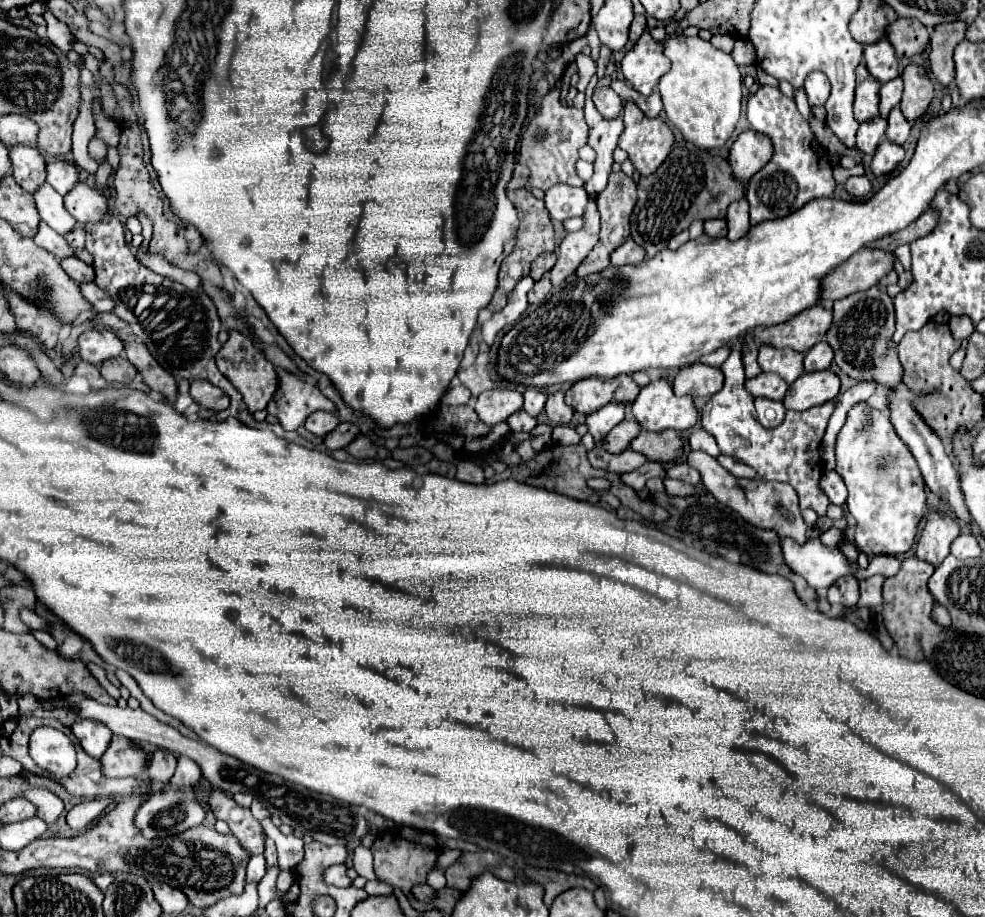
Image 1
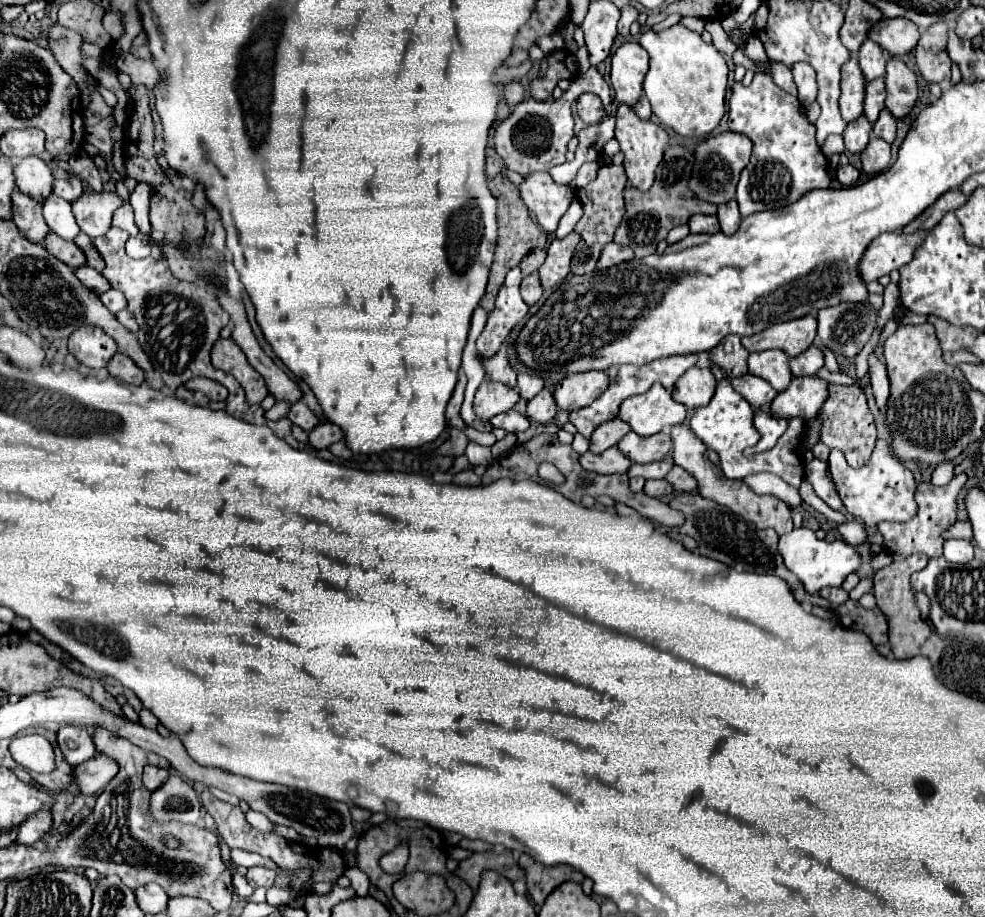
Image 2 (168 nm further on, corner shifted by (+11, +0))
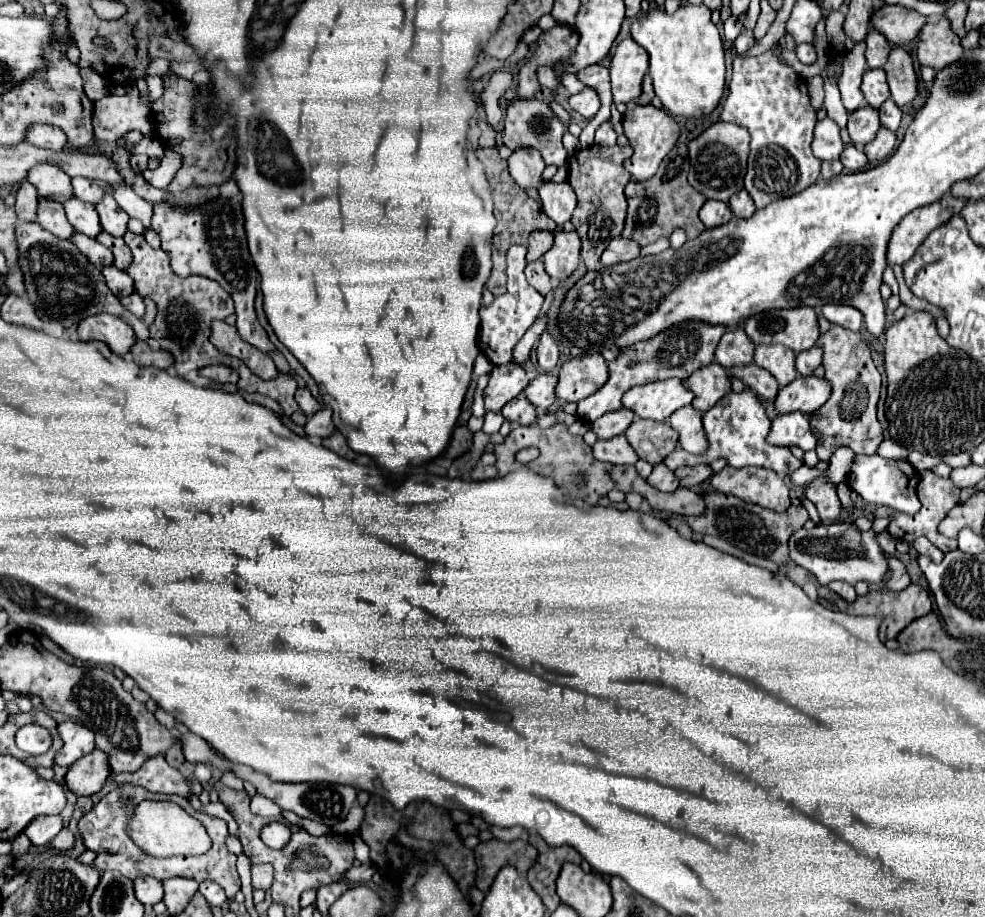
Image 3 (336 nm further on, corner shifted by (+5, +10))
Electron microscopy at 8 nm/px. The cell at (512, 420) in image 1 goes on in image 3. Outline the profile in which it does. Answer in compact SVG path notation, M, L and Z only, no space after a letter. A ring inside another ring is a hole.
M515 397L515 399L511 399L511 401L501 409L501 415L503 415L507 421L517 423L517 425L529 425L529 423L535 423L535 419L537 419L535 407L533 407L525 397Z

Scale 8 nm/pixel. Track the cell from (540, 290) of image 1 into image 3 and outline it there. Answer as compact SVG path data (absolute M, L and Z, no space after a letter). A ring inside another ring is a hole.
M541 259L539 261L533 261L533 263L527 263L525 275L527 275L529 285L535 287L541 295L547 295L551 291L551 279L545 273L545 267L543 267L543 261Z

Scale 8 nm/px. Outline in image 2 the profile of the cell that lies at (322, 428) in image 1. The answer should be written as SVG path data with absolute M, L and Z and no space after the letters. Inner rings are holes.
M297 401L297 403L291 405L291 409L287 413L287 419L293 421L295 425L299 425L303 431L311 431L317 425L317 419L315 419L313 411L303 401Z

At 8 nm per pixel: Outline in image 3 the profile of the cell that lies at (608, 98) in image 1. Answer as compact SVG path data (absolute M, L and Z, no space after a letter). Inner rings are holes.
M585 87L581 93L577 95L571 95L569 99L569 105L585 119L593 119L601 107L601 101L599 101L599 95L595 89L591 87Z

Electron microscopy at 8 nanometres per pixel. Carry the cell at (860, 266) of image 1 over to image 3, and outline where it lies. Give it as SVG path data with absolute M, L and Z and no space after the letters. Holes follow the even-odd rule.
M943 195L937 203L909 213L901 221L901 225L897 225L897 229L893 229L893 237L889 241L887 263L903 265L905 261L909 261L909 257L913 257L913 253L917 251L917 245L921 245L921 241L925 241L925 237L933 229L941 227L945 221L949 221L949 217L959 213L963 209L963 205L965 205L965 201Z

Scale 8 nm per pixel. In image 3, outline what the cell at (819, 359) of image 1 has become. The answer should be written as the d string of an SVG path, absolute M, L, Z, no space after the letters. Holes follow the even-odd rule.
M813 347L813 349L807 349L807 351L801 351L797 353L797 359L795 359L795 367L801 375L813 375L815 367L821 365L821 359L823 359L823 353L821 353L821 347Z

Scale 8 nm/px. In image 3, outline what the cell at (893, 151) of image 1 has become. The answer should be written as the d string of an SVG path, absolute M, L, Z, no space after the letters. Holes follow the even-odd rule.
M881 127L877 131L877 137L871 143L865 145L865 155L867 155L867 159L871 163L877 165L877 163L885 161L895 151L895 143L897 143L895 133L889 131L889 129L885 129L885 127Z

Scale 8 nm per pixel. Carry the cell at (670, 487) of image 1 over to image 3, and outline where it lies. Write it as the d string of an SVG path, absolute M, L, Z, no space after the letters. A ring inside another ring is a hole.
M663 463L653 467L653 473L649 475L647 481L649 481L649 485L653 485L659 491L675 491L679 487L679 481L673 475L673 471L667 469Z

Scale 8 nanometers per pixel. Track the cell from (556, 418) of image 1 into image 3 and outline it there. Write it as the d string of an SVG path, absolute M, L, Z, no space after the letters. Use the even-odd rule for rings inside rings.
M541 373L537 375L525 389L525 397L537 407L537 409L543 409L547 411L557 395L555 395L555 387L557 387L557 377L551 375L551 373Z

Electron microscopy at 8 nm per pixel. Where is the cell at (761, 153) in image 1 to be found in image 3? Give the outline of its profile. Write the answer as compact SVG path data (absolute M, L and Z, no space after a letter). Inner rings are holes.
M717 121L709 129L705 129L699 137L689 141L689 183L699 193L703 193L707 199L717 201L729 201L729 197L743 189L743 177L747 169L747 157L749 157L749 131L735 123Z

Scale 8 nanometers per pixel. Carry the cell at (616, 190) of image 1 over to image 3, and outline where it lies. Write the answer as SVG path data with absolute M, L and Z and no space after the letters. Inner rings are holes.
M593 145L589 149L583 149L575 153L569 159L569 183L577 195L577 207L571 217L571 223L575 225L583 247L581 247L581 259L589 271L601 269L601 253L609 245L609 241L623 231L625 223L625 211L627 211L627 201L625 201L625 185L631 179L631 173L623 167L625 159L629 159L633 149L627 147L599 147Z

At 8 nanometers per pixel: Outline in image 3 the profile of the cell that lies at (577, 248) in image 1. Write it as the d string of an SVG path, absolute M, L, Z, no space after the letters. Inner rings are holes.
M559 231L555 233L555 243L553 247L543 255L545 271L549 277L557 283L567 279L579 265L579 249L581 249L581 239L577 237L575 231Z

